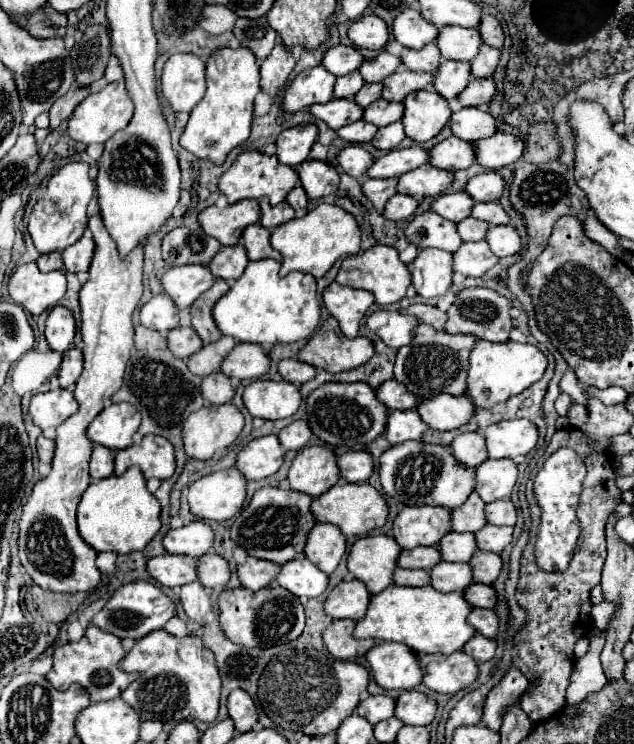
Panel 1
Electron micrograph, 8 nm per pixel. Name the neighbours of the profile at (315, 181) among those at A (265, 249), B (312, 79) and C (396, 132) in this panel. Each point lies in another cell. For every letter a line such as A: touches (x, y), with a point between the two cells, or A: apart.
A: apart
B: apart
C: apart

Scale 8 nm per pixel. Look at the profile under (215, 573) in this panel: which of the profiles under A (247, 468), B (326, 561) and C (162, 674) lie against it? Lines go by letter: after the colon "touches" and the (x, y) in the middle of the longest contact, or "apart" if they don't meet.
A: apart
B: apart
C: apart

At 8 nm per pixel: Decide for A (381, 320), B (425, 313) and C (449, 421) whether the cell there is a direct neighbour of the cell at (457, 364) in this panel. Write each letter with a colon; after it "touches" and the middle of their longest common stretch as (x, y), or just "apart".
A: touches (411, 340)
B: touches (431, 326)
C: touches (440, 393)

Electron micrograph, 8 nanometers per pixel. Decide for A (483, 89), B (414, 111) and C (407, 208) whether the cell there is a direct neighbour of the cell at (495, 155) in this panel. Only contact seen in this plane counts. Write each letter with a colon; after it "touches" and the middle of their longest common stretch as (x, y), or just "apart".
A: apart
B: apart
C: apart

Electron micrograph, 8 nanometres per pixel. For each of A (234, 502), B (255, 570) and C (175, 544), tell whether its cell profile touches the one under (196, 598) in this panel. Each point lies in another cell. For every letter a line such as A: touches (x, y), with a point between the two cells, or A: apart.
A: apart
B: apart
C: apart

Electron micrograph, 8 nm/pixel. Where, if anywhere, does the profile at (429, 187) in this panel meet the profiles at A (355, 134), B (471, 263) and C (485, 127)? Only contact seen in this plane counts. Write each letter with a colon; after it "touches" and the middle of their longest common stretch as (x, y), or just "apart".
A: apart
B: apart
C: apart

